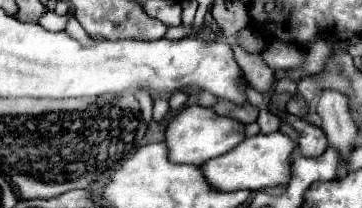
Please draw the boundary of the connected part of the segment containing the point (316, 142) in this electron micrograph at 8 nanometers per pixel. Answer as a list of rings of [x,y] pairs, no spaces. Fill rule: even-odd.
[[[287,114],[285,120],[299,132],[299,150],[301,150],[303,156],[317,158],[325,152],[329,142],[327,142],[325,132],[319,126],[309,124],[303,118],[297,118],[297,116],[291,116],[291,114]]]

